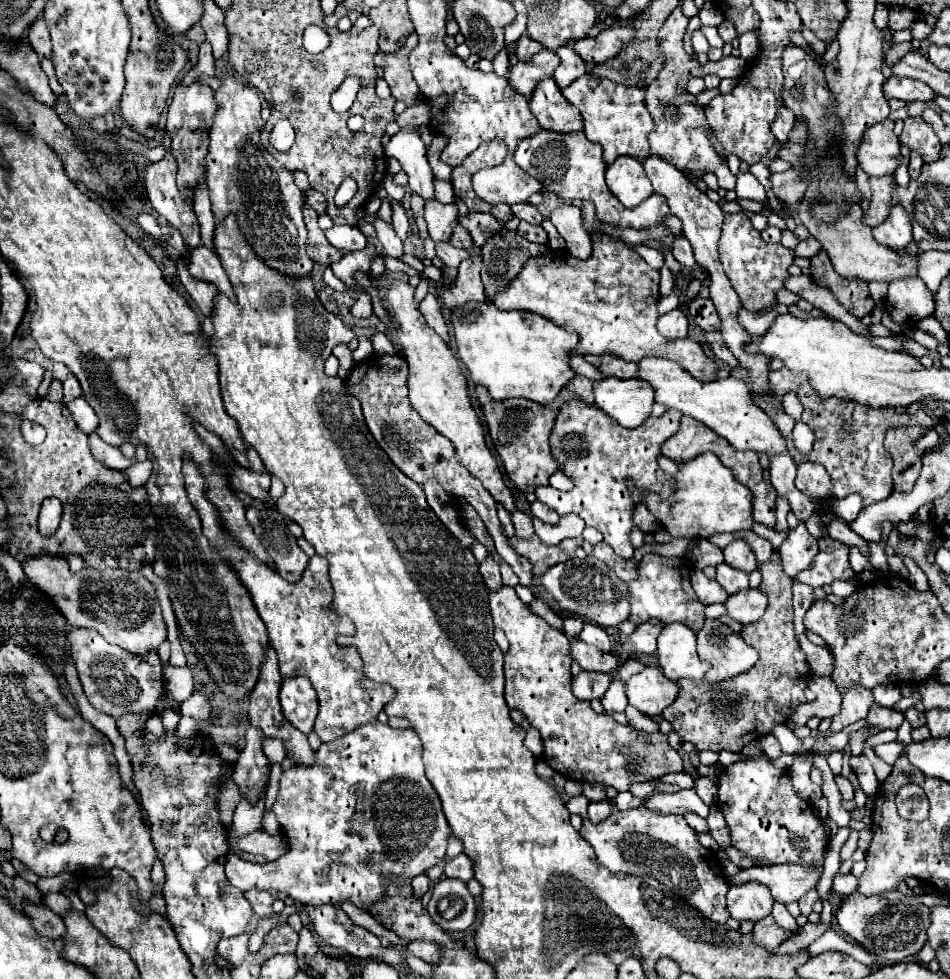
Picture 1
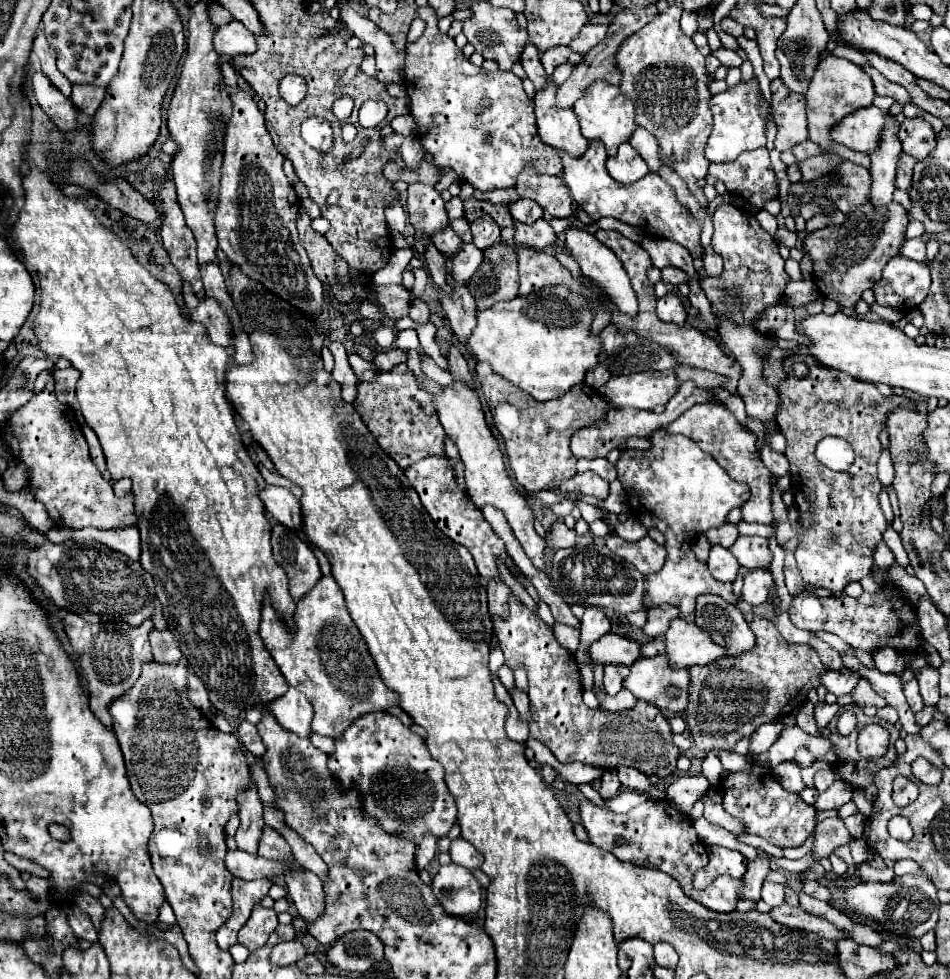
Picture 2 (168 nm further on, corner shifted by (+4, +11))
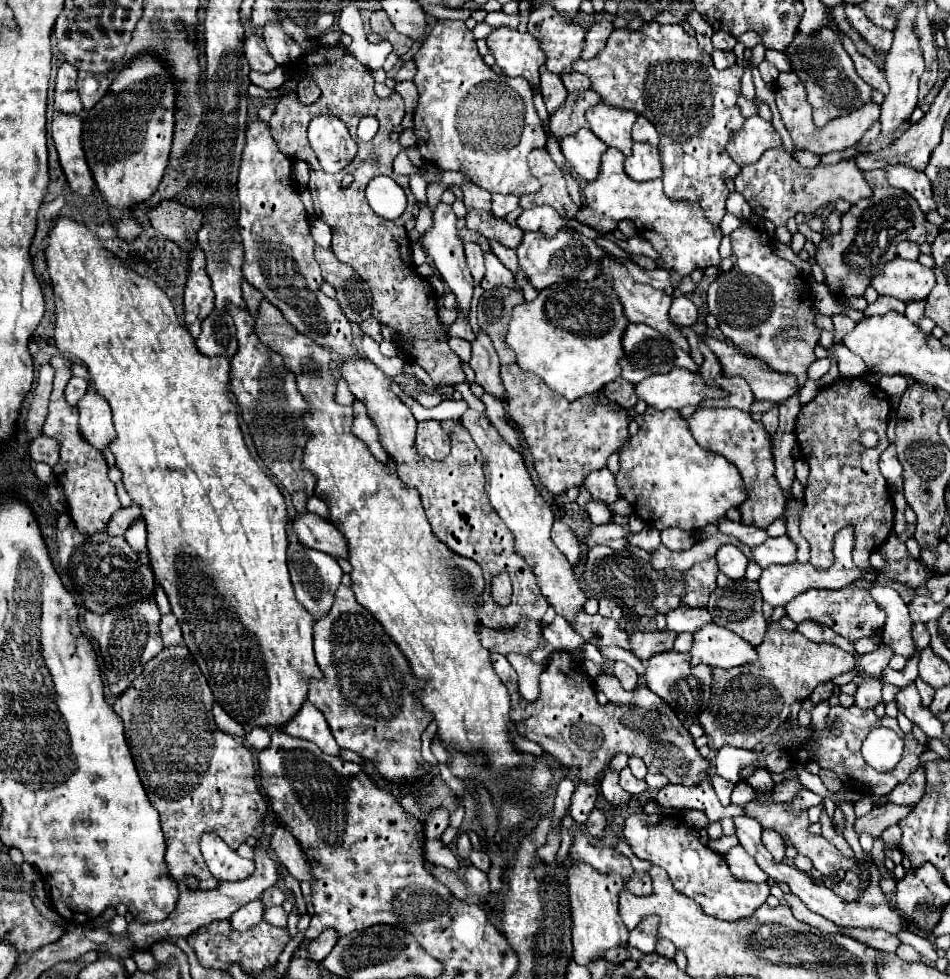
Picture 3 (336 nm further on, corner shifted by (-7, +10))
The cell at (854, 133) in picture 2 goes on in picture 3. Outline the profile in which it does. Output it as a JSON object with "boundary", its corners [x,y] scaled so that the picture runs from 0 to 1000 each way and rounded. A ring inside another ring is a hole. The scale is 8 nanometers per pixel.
{"boundary":[[[835,74],[820,76],[814,94],[816,94],[816,102],[818,102],[818,110],[820,110],[822,123],[824,123],[826,131],[831,133],[837,149],[843,151],[843,153],[858,155],[862,159],[866,159],[871,155],[877,155],[877,153],[889,153],[894,149],[900,149],[906,143],[908,135],[913,135],[915,129],[921,123],[925,123],[925,108],[921,104],[913,104],[906,110],[902,110],[900,114],[875,123],[868,131],[860,131],[856,125],[855,110],[853,106],[847,104],[847,92],[845,92],[845,88],[841,86],[841,80]]]}

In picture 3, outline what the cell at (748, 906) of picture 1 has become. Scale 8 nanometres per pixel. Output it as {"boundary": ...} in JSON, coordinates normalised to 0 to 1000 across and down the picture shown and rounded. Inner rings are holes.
{"boundary":[[[809,846],[803,848],[803,862],[814,872],[814,876],[818,880],[824,878],[824,874],[826,874],[826,860],[824,860],[824,856],[816,848],[809,848]]]}

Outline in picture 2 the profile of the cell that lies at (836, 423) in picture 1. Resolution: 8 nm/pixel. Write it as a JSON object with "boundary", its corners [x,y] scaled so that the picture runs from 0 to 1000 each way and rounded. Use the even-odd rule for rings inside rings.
{"boundary":[[[853,363],[827,365],[823,369],[823,377],[829,383],[819,395],[823,416],[821,428],[817,430],[821,432],[821,440],[827,444],[825,465],[834,479],[834,504],[842,532],[848,538],[848,546],[836,569],[848,596],[880,606],[893,596],[912,589],[920,575],[918,565],[935,538],[924,514],[924,506],[928,502],[928,493],[922,483],[922,471],[928,463],[924,444],[931,438],[935,424],[943,416],[958,416],[960,410],[945,403],[933,408],[918,391],[905,391],[886,379],[876,379]],[[838,367],[853,375],[853,381],[846,387],[838,387],[834,383],[834,371]],[[869,444],[886,446],[897,455],[901,469],[895,475],[895,481],[876,481],[857,467],[859,453]]]}

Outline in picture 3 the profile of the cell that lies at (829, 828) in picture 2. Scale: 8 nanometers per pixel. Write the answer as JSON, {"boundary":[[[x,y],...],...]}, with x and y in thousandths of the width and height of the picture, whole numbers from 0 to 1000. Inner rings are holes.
{"boundary":[[[932,819],[929,823],[921,823],[908,836],[902,836],[900,848],[902,850],[913,850],[919,856],[923,856],[923,854],[927,854],[927,850],[932,846],[936,846],[938,842],[946,842],[953,834],[957,834],[959,827],[961,827],[961,823],[944,823],[944,821]]]}

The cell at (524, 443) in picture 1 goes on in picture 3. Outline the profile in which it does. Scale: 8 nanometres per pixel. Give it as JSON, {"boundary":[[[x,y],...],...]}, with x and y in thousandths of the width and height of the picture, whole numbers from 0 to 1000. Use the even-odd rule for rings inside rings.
{"boundary":[[[544,372],[527,374],[527,388],[534,396],[534,423],[555,451],[569,496],[582,505],[593,505],[601,496],[609,496],[620,482],[637,478],[641,466],[662,449],[662,419],[643,411],[635,400],[599,411]]]}

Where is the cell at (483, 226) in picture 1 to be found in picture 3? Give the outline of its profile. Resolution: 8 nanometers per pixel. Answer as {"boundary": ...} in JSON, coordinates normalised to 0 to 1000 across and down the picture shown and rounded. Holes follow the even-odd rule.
{"boundary":[[[517,247],[517,257],[519,257],[519,259],[525,264],[525,268],[527,268],[532,274],[536,274],[538,278],[544,278],[544,276],[546,276],[542,255],[538,255],[538,253],[529,253],[527,249]]]}

